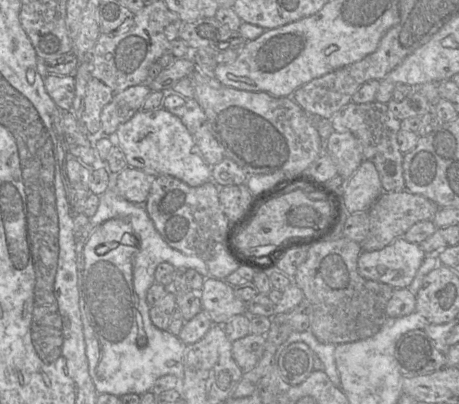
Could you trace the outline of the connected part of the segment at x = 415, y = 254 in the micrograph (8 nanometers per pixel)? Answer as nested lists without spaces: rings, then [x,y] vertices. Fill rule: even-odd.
[[[400,237],[381,250],[363,251],[358,272],[365,279],[394,289],[408,288],[426,256],[419,244]]]

